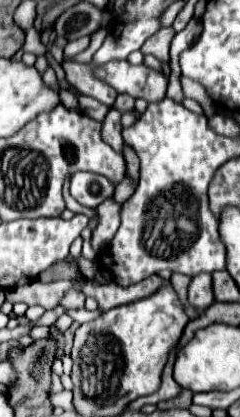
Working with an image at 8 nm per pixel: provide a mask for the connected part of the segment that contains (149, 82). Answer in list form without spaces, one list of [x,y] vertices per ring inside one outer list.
[[[110,62],[110,64],[104,64],[102,68],[96,68],[96,72],[98,72],[98,78],[106,80],[118,92],[126,92],[126,94],[130,94],[134,98],[144,98],[148,104],[159,102],[166,96],[168,79],[164,73],[148,68],[144,64],[132,66],[130,62]]]

